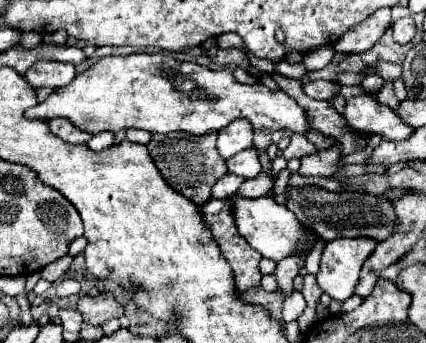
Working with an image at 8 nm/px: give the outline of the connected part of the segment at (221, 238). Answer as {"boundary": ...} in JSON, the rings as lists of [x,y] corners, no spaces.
{"boundary":[[[211,199],[211,201],[207,201],[205,205],[199,207],[199,213],[201,213],[205,225],[209,227],[213,241],[219,245],[221,255],[231,265],[237,293],[243,293],[243,291],[247,291],[251,287],[257,287],[261,283],[261,273],[259,273],[259,259],[261,259],[261,255],[253,247],[249,247],[249,243],[237,231],[235,217],[233,217],[233,205],[229,203],[229,199]]]}

